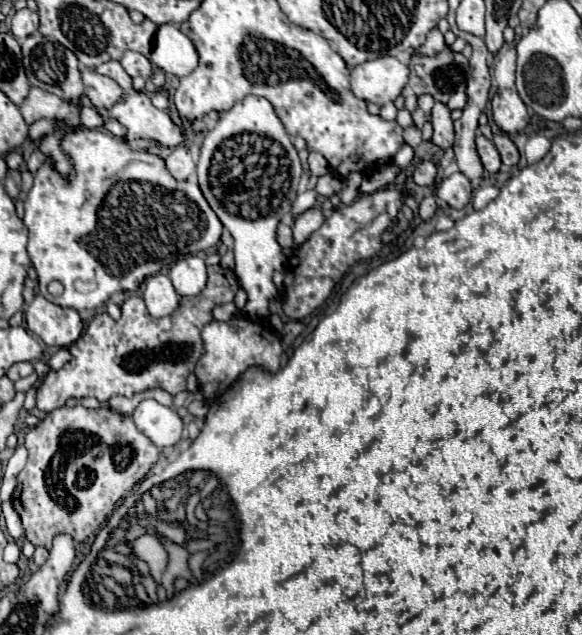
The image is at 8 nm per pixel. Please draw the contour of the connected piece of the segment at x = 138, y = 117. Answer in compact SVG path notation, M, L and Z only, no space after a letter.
M126 93L126 99L110 109L110 117L122 123L132 139L152 139L170 149L184 143L182 127L176 125L166 111L156 109L146 93Z

